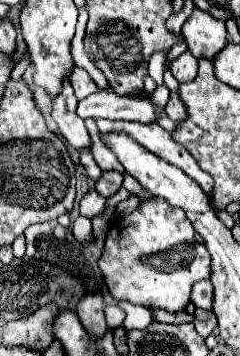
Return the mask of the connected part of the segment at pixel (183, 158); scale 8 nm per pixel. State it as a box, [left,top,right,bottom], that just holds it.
[97,119,213,193]

